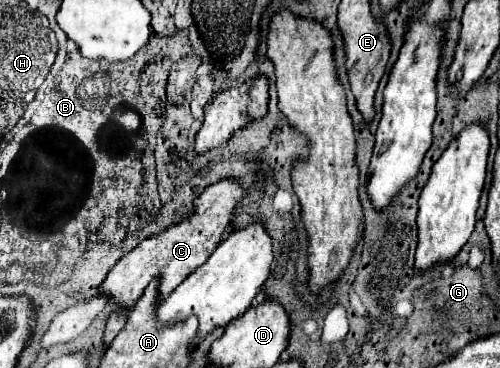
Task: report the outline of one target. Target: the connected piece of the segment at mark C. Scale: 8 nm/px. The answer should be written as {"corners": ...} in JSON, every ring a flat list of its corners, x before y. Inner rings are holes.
{"corners":[[222,179,214,185,208,185,194,201,194,213,164,229,162,233,140,241,130,253,126,253,108,273,106,281,100,285,100,293,106,293,110,299,116,299,116,309,134,307,138,297,144,293,154,275,160,277,160,299,166,299,196,267,206,263,222,241,224,231,230,225,232,211,244,197,244,187,238,179]]}

